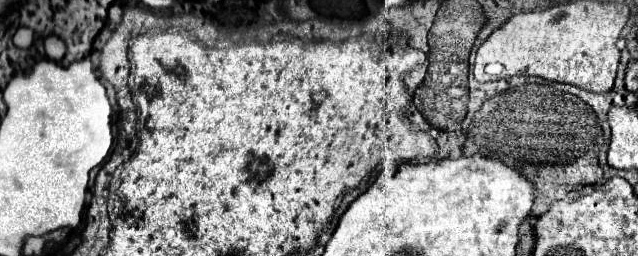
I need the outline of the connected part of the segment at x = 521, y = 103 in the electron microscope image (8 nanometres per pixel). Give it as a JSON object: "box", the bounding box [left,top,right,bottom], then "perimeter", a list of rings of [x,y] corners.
{"box":[462,85,604,217],"perimeter":[[[520,85],[484,101],[468,127],[462,155],[470,157],[480,153],[484,157],[500,159],[520,175],[526,175],[534,185],[530,217],[546,213],[548,207],[554,201],[564,199],[568,191],[594,185],[602,179],[598,149],[604,145],[604,133],[598,117],[586,107],[586,103],[582,103],[582,115],[562,115],[566,103],[578,107],[582,99],[566,95],[564,91],[554,91],[552,85]]]}

